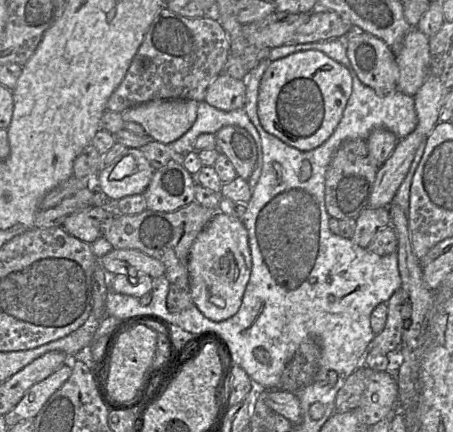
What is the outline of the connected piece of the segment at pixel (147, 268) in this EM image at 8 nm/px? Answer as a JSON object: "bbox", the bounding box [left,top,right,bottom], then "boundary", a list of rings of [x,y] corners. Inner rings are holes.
{"bbox":[100,249,165,278],"boundary":[[[112,249],[100,260],[109,274],[124,273],[128,268],[134,268],[151,278],[165,276],[165,266],[162,262],[136,249]]]}

